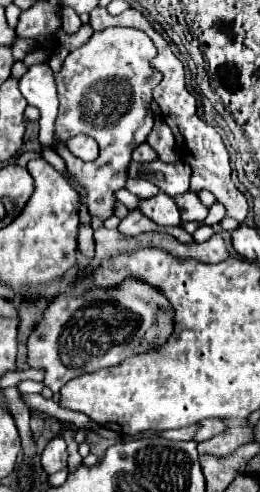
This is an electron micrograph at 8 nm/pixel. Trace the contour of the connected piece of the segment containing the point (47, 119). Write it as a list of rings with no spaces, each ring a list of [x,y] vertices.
[[[47,63],[31,65],[29,71],[19,79],[19,91],[29,105],[35,105],[41,111],[39,119],[39,141],[45,147],[55,147],[55,117],[57,117],[57,91],[53,81],[53,71]]]

